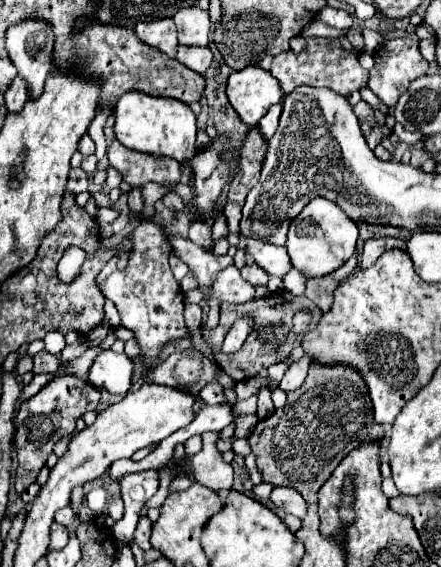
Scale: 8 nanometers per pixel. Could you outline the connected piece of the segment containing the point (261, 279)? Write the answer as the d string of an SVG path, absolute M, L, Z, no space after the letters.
M254 263L254 265L242 267L240 273L242 273L242 277L244 277L248 283L252 283L254 287L256 287L256 285L266 285L266 283L268 283L268 273L264 273L256 263Z

